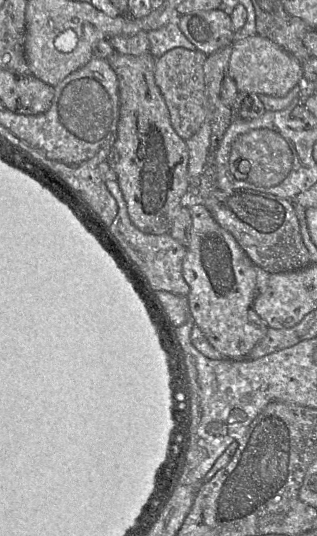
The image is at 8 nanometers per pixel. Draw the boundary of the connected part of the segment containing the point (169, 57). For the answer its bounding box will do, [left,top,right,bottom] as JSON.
[155,47,210,141]

